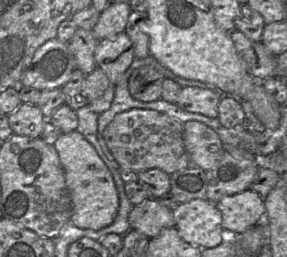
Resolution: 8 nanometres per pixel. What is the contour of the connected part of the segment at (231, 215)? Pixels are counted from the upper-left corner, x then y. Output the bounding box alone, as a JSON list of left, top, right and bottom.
[216,189,265,236]

